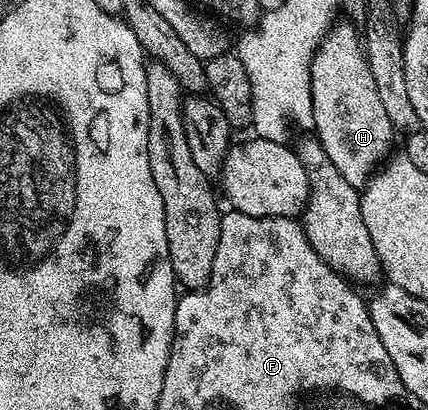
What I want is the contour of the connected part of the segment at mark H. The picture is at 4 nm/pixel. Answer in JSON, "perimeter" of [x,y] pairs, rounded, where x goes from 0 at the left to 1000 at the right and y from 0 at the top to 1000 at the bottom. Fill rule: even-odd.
{"perimeter":[[[799,49],[766,73],[727,149],[724,305],[736,307],[734,334],[759,361],[773,398],[825,449],[855,446],[869,417],[916,373],[914,344],[928,334],[890,254],[881,195],[862,176],[841,76]]]}

